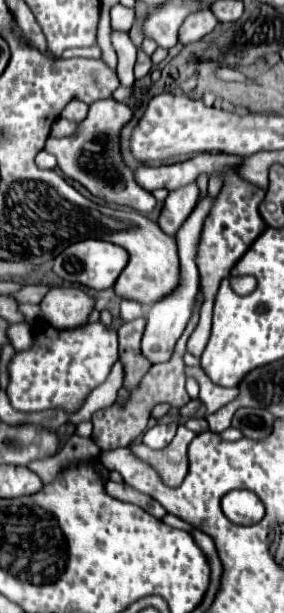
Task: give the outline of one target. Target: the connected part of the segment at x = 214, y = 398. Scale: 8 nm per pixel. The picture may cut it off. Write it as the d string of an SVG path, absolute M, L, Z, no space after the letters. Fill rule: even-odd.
M187 367L187 377L195 377L195 379L199 381L199 387L201 387L199 399L201 399L206 406L206 416L215 413L217 409L221 409L221 407L227 405L229 401L233 401L235 395L239 393L237 389L227 389L227 387L215 385L215 383L203 373L203 369L197 369L197 367Z

